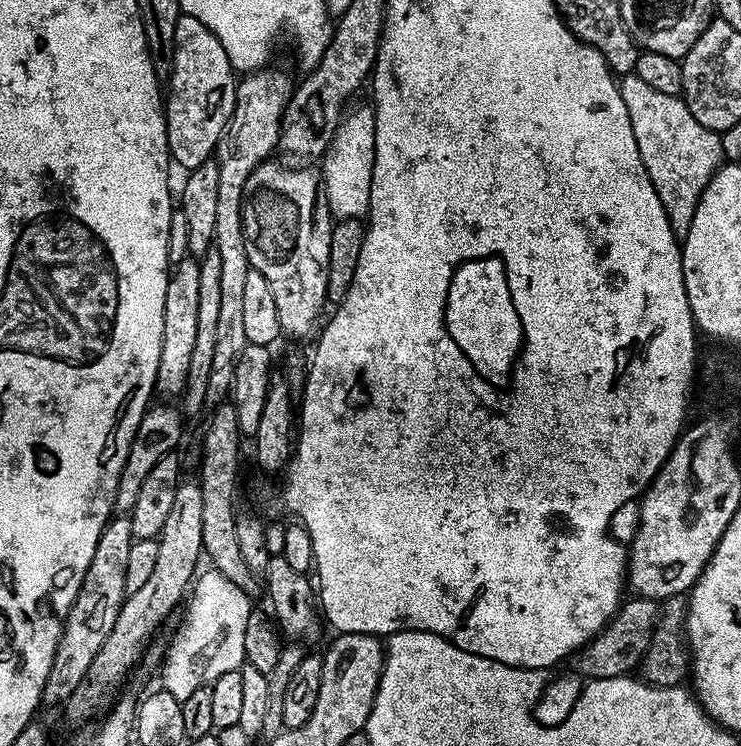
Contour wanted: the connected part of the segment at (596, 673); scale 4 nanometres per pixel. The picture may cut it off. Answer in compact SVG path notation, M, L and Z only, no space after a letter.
M645 596L625 599L619 613L579 653L580 668L585 677L597 680L635 673L643 665L646 650L650 650L652 645L656 623L660 621L660 609L657 601Z

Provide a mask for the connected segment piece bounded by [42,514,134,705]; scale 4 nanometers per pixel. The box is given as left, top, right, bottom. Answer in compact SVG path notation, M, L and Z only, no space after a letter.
M117 515L109 520L102 530L98 538L98 546L94 546L94 558L90 558L86 578L82 578L78 598L74 598L74 606L64 619L62 638L54 654L54 666L50 668L44 687L42 700L45 705L63 705L71 698L74 690L78 690L78 686L86 678L86 670L90 670L90 662L94 662L94 654L102 650L102 642L106 642L106 634L114 630L118 610L124 605L125 595L130 588L126 570L132 543L134 543L132 521L127 515Z

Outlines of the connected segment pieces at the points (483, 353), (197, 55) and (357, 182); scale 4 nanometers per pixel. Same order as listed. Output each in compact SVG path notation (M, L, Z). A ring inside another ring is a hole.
M483 256L467 260L456 269L444 307L444 324L448 328L448 336L458 342L458 350L466 354L481 380L497 386L511 381L520 350L524 347L524 331L518 310L514 310L508 272L500 257Z
M181 15L174 30L174 58L172 74L166 81L164 121L168 135L168 155L191 170L202 166L202 162L213 159L218 138L228 125L236 105L238 76L222 50L222 42L210 34L198 18Z
M371 107L356 108L340 121L332 145L322 157L322 187L328 200L328 211L342 220L367 217L370 206L370 182L374 174L374 134L376 114Z

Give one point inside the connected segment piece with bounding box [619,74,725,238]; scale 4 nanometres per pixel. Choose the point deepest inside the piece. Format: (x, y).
(681, 155)

